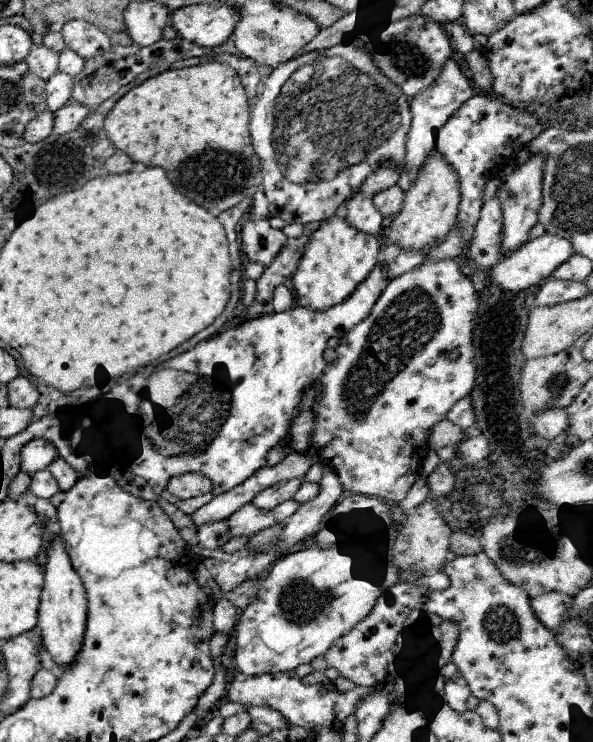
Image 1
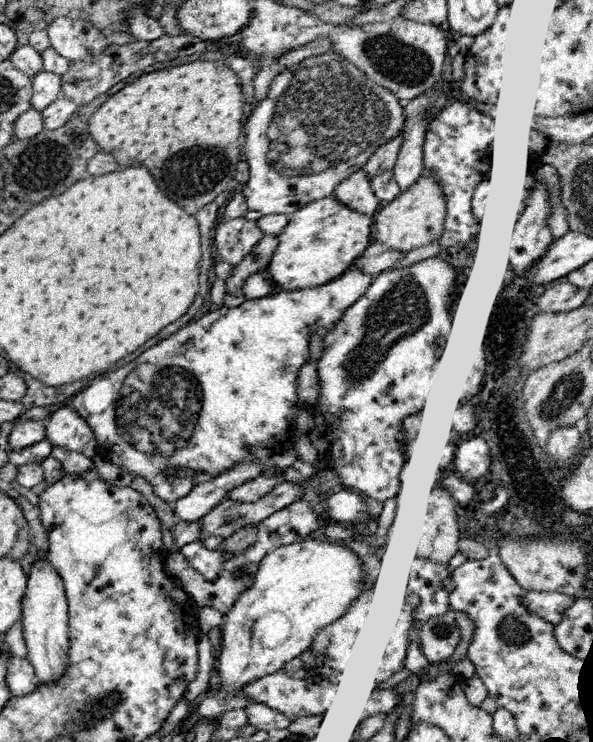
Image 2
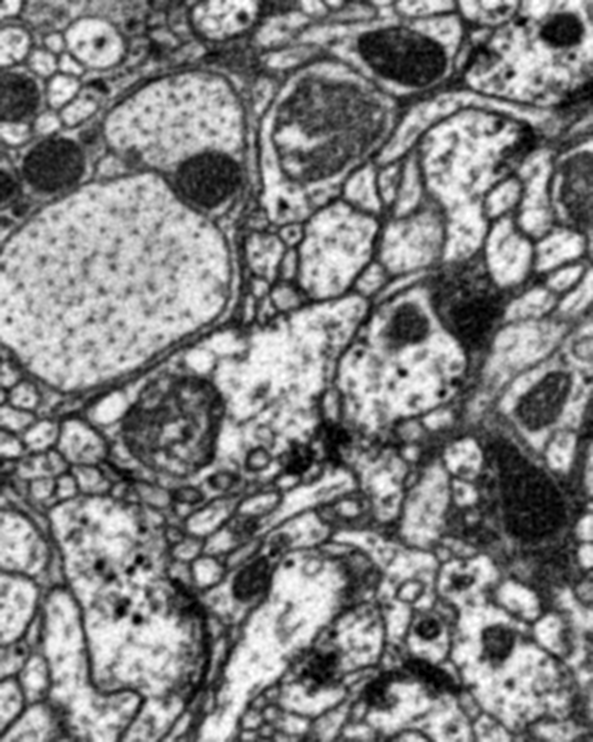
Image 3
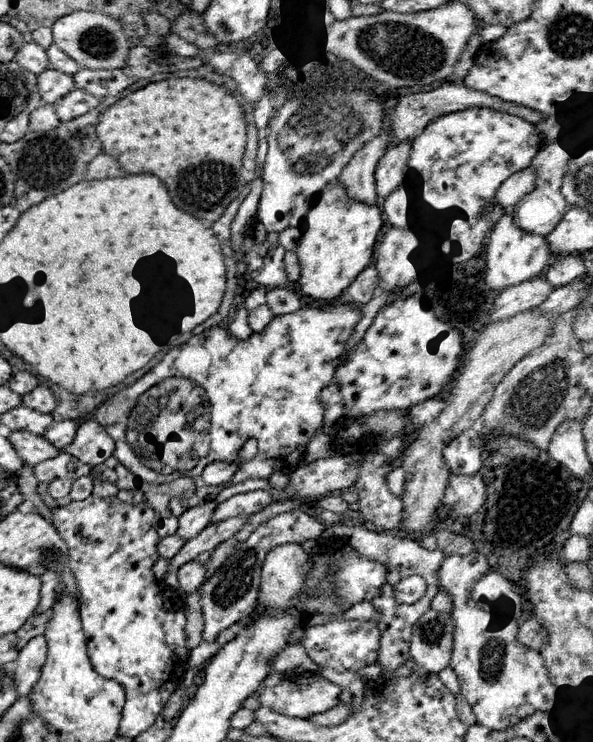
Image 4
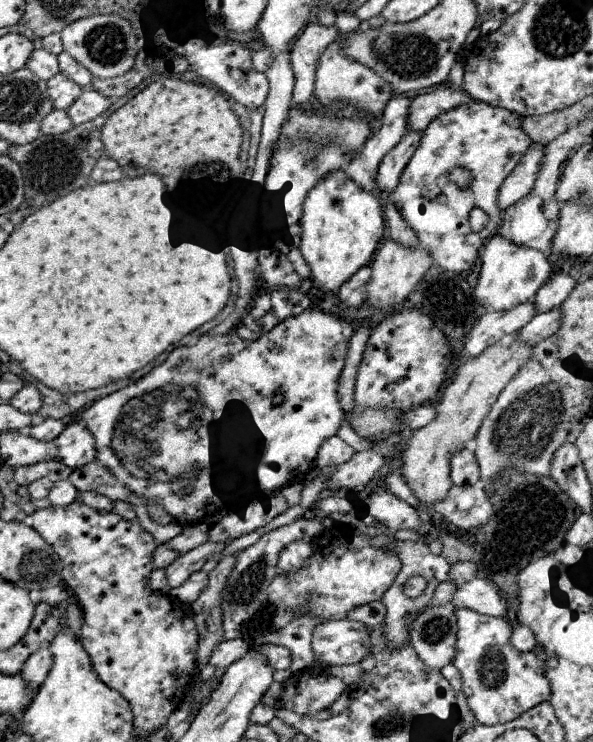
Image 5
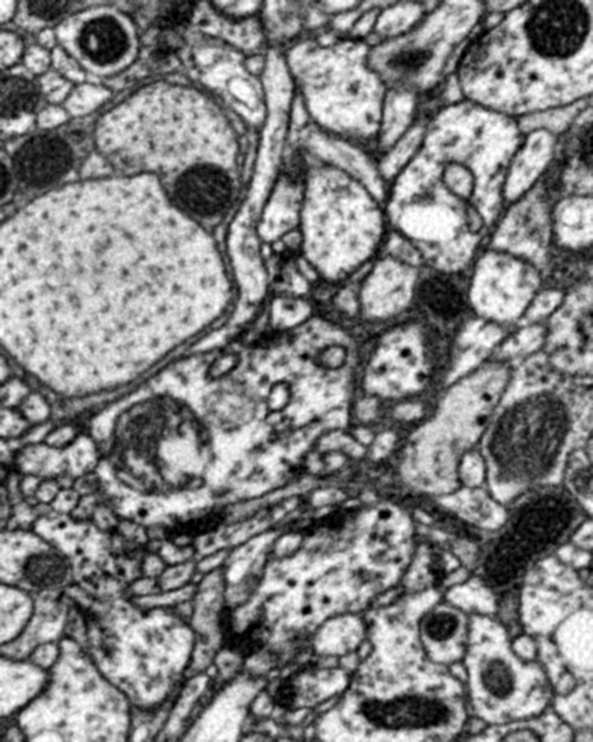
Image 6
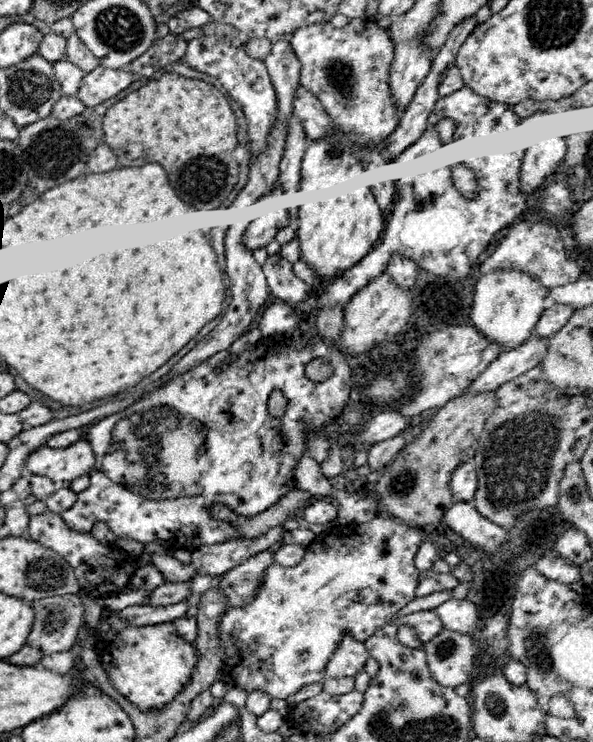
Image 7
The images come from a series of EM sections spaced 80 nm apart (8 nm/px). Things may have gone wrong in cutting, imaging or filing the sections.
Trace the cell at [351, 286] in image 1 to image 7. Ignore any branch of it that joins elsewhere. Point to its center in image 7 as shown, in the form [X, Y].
[337, 220]

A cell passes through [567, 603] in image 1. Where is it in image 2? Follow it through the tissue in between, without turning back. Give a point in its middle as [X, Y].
[551, 606]

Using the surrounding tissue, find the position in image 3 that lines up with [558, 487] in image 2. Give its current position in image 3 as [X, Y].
[553, 481]

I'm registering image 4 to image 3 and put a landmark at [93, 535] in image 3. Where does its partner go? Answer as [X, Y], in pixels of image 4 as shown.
[102, 530]

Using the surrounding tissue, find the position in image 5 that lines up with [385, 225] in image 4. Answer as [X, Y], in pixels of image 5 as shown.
[385, 226]

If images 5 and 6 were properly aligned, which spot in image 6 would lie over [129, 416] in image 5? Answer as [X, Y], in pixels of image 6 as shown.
[130, 424]

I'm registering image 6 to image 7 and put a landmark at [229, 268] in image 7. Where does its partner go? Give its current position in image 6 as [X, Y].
[231, 270]

